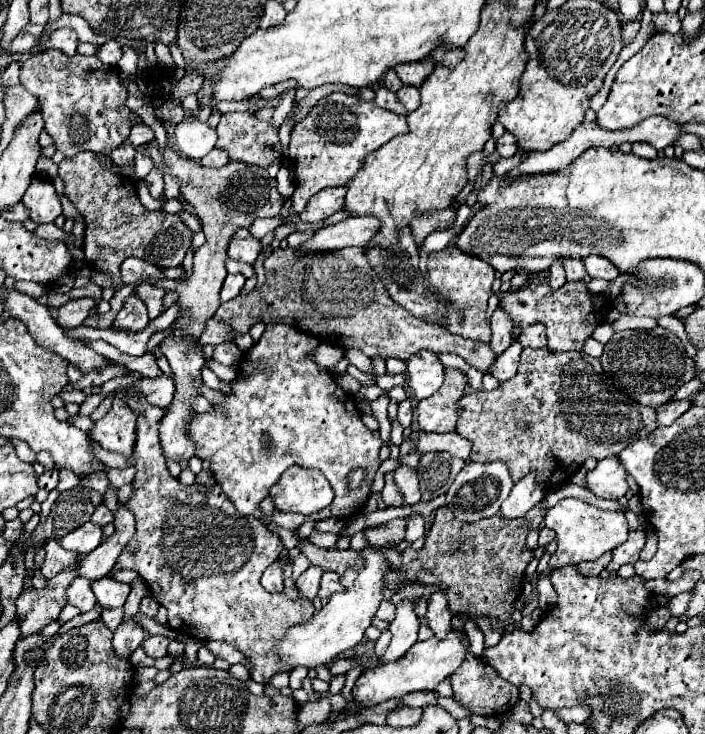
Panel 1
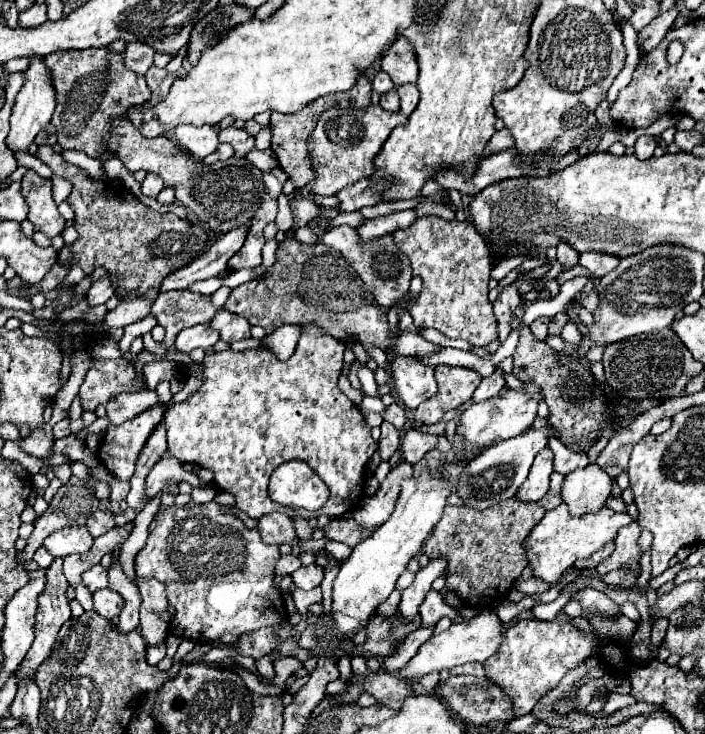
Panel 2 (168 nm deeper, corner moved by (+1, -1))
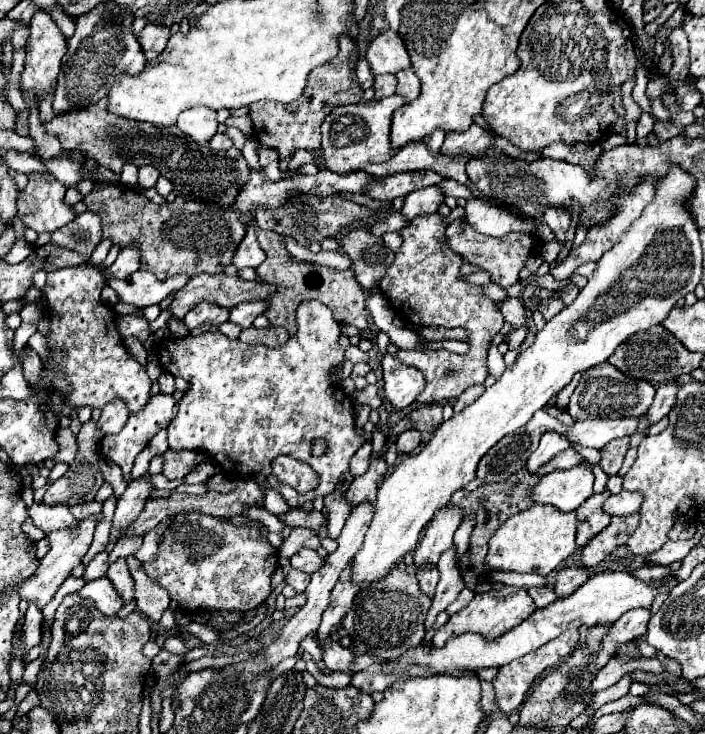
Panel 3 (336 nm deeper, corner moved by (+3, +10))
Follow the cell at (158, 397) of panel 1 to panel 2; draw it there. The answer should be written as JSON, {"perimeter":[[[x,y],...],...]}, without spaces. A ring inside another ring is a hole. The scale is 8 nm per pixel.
{"perimeter":[[[140,389],[134,393],[122,393],[116,395],[114,399],[110,399],[110,403],[106,403],[106,411],[108,411],[108,419],[112,425],[120,425],[126,419],[132,419],[136,415],[140,415],[142,411],[154,407],[154,403],[160,403],[156,391],[152,389]]]}

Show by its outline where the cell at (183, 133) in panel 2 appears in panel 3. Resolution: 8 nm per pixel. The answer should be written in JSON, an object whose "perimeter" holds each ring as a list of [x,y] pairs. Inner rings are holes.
{"perimeter":[[[196,106],[190,110],[184,110],[176,122],[176,126],[190,136],[194,142],[208,142],[216,130],[218,130],[218,120],[216,120],[216,112],[204,106]]]}

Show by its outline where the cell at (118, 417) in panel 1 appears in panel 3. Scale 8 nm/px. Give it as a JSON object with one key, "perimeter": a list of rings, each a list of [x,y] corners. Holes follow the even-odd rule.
{"perimeter":[[[152,396],[140,414],[132,414],[128,418],[120,434],[106,436],[102,440],[102,452],[122,468],[124,476],[130,474],[136,454],[146,448],[146,444],[152,440],[152,436],[158,434],[158,430],[166,428],[172,422],[172,416],[176,416],[176,408],[178,402],[172,396]]]}

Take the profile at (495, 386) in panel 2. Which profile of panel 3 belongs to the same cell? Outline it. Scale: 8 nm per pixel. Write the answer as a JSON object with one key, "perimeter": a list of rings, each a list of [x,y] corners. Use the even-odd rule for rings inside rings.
{"perimeter":[[[482,384],[468,388],[468,390],[464,392],[464,396],[460,396],[458,402],[454,404],[454,412],[462,412],[462,410],[466,408],[466,404],[472,404],[474,400],[478,400],[478,398],[482,396],[482,392],[484,392],[484,386],[482,386]]]}

